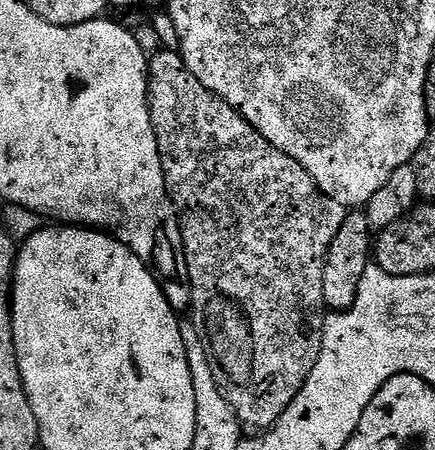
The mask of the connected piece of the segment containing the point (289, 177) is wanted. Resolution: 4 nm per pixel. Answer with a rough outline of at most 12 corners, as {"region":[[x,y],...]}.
{"region":[[149,62],[191,323],[249,430],[321,357],[347,210]]}

